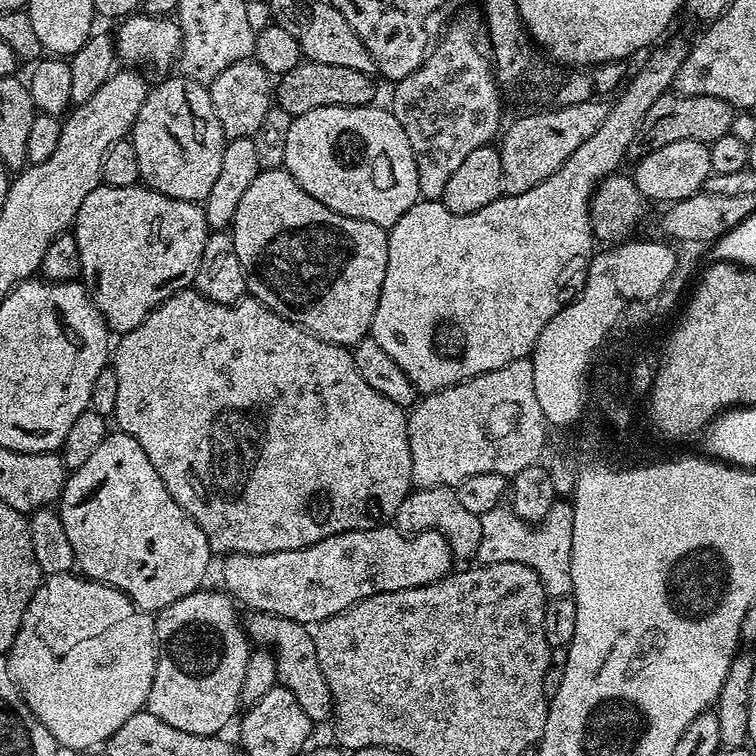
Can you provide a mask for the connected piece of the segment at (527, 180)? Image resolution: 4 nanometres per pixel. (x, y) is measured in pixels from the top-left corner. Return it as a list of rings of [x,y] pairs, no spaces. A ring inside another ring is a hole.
[[[593,98],[577,104],[556,106],[553,109],[553,112],[532,112],[529,116],[520,116],[509,128],[507,125],[503,129],[498,140],[498,147],[502,158],[504,192],[507,195],[526,194],[526,190],[534,190],[534,186],[546,182],[546,178],[550,178],[550,174],[559,170],[568,161],[570,154],[574,154],[574,150],[578,150],[578,146],[582,146],[582,142],[586,142],[586,138],[590,138],[590,134],[594,134],[594,130],[598,130],[598,126],[602,126],[609,105],[603,99]]]

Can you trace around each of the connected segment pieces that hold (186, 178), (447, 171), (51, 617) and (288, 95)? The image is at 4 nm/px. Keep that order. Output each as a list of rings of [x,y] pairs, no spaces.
[[[181,74],[171,76],[149,91],[130,139],[138,154],[140,179],[147,187],[170,198],[202,202],[222,171],[226,137],[207,87]]]
[[[456,18],[449,23],[446,31],[437,39],[428,57],[406,78],[395,85],[392,92],[390,110],[398,118],[402,130],[406,130],[406,138],[410,138],[410,146],[416,155],[418,166],[418,182],[420,194],[426,200],[440,200],[446,190],[446,182],[458,170],[458,166],[474,150],[483,144],[492,144],[501,131],[500,124],[500,92],[501,85],[496,82],[494,64],[482,49],[476,45],[476,24],[472,20]]]
[[[63,572],[57,576],[47,577],[41,583],[40,589],[30,598],[30,602],[26,606],[26,614],[22,614],[22,626],[14,638],[12,649],[6,654],[6,659],[16,689],[20,691],[20,696],[26,702],[28,709],[36,716],[36,720],[42,722],[42,726],[46,726],[46,730],[50,730],[50,734],[56,739],[59,747],[73,748],[76,753],[80,754],[83,753],[83,748],[97,747],[96,749],[99,749],[123,726],[126,718],[130,718],[147,705],[150,686],[154,682],[157,647],[156,621],[153,613],[144,611],[126,593],[111,588],[109,584],[100,584],[97,580],[89,580],[80,574]]]
[[[308,60],[294,66],[294,70],[290,70],[275,81],[274,104],[275,107],[286,110],[286,114],[291,116],[301,116],[322,106],[362,108],[375,101],[372,100],[376,96],[372,79],[369,73],[350,70],[350,66],[326,66],[322,62]]]

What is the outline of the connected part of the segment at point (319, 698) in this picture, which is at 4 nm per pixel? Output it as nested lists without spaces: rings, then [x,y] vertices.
[[[252,612],[246,620],[246,635],[253,645],[267,646],[275,651],[276,665],[278,666],[278,681],[283,687],[289,688],[298,698],[302,710],[306,710],[306,718],[310,718],[313,725],[320,726],[323,720],[331,721],[332,715],[332,695],[328,689],[326,678],[318,666],[318,654],[316,653],[316,641],[313,633],[297,620],[275,616],[269,612]]]

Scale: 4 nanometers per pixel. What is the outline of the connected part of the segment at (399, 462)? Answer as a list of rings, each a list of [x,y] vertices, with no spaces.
[[[195,287],[184,288],[178,294],[171,296],[166,302],[159,304],[141,324],[134,326],[134,330],[123,333],[117,340],[120,341],[117,344],[115,341],[114,351],[110,356],[110,366],[118,374],[118,402],[114,413],[115,427],[128,436],[133,436],[138,442],[138,446],[142,446],[142,450],[146,450],[146,458],[150,458],[150,466],[154,466],[154,470],[158,470],[158,478],[162,478],[166,490],[170,490],[170,498],[174,498],[174,502],[178,502],[178,506],[182,506],[182,510],[186,510],[186,514],[200,527],[202,534],[206,534],[206,542],[211,546],[213,553],[270,554],[278,550],[298,550],[310,546],[314,542],[322,542],[322,538],[330,538],[334,534],[365,532],[368,528],[379,528],[395,521],[398,506],[402,506],[402,502],[408,497],[409,492],[413,491],[412,459],[410,458],[410,442],[408,441],[408,417],[405,409],[400,408],[394,402],[390,402],[390,398],[382,398],[382,394],[378,394],[378,390],[374,390],[368,385],[366,378],[362,378],[362,374],[358,374],[358,366],[354,362],[351,351],[345,345],[326,342],[321,336],[316,336],[305,330],[305,328],[301,328],[299,324],[282,318],[277,312],[266,307],[260,300],[245,298],[236,301],[234,304],[219,304],[203,296],[201,292],[196,291]]]

